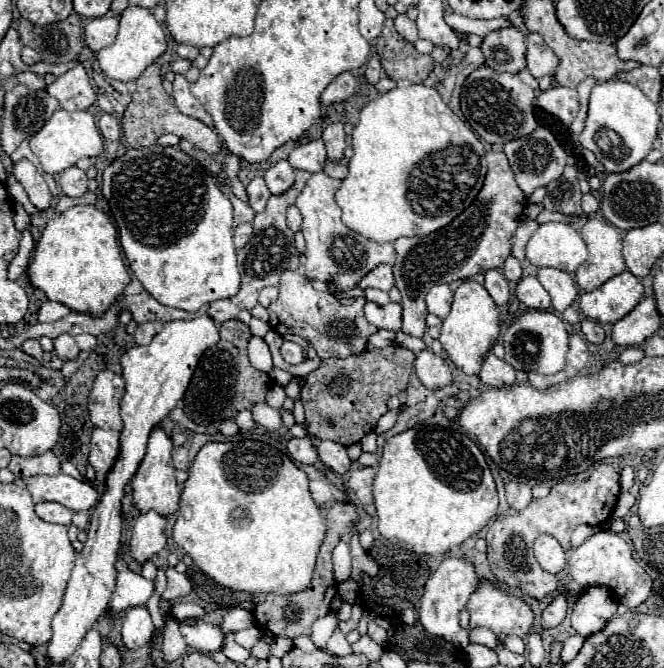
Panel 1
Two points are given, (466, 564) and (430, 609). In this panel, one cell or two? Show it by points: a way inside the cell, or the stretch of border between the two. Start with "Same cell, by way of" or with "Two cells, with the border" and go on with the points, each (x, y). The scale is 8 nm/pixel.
Same cell, by way of (444, 570), (427, 606)

